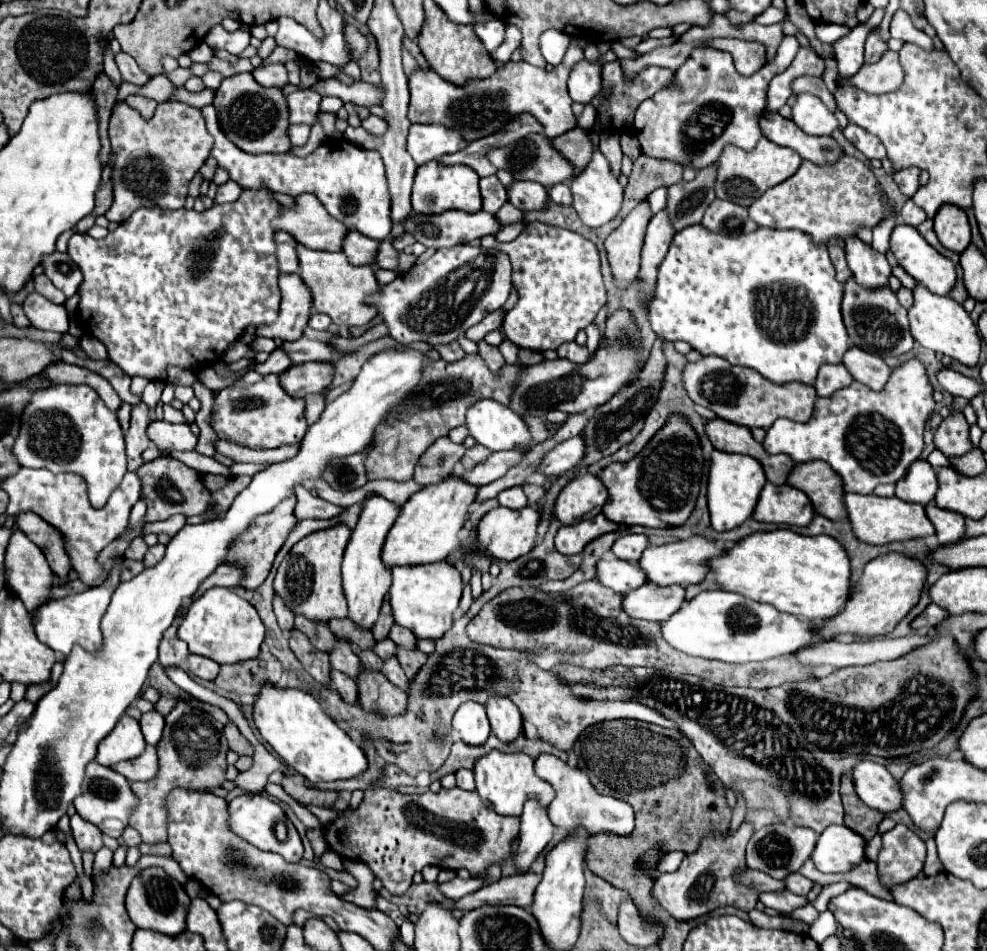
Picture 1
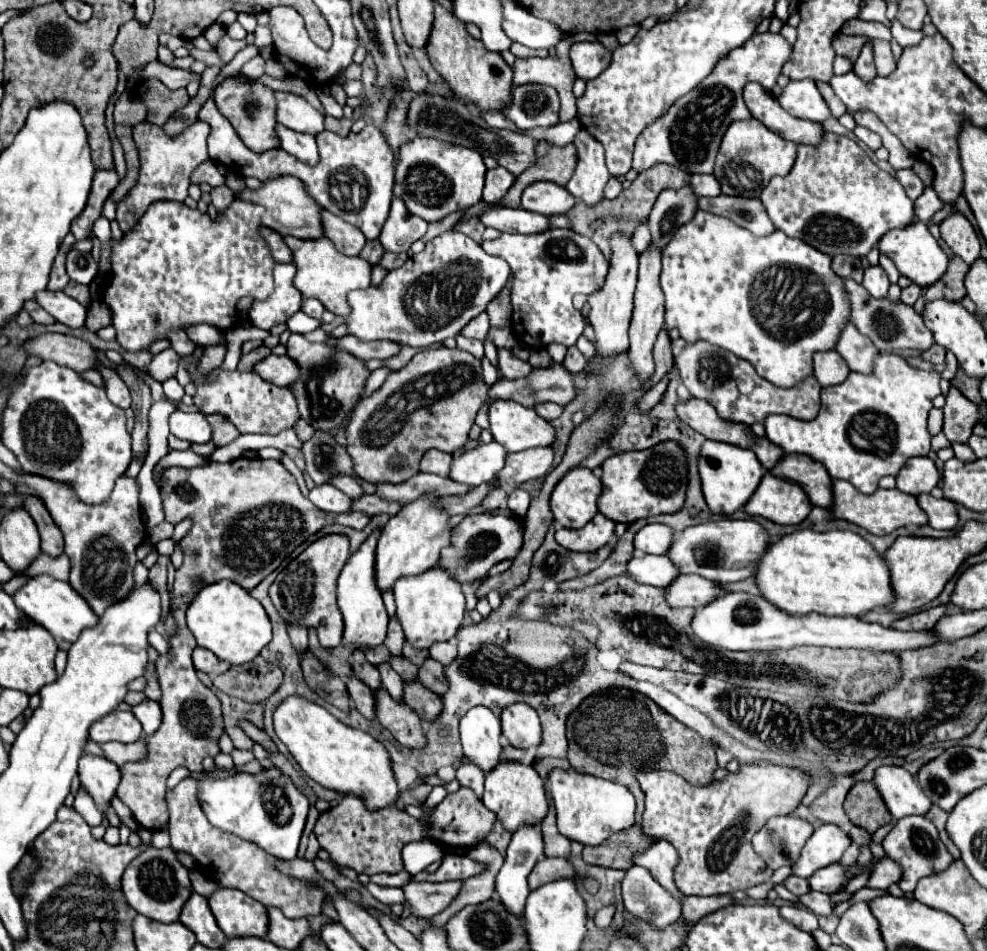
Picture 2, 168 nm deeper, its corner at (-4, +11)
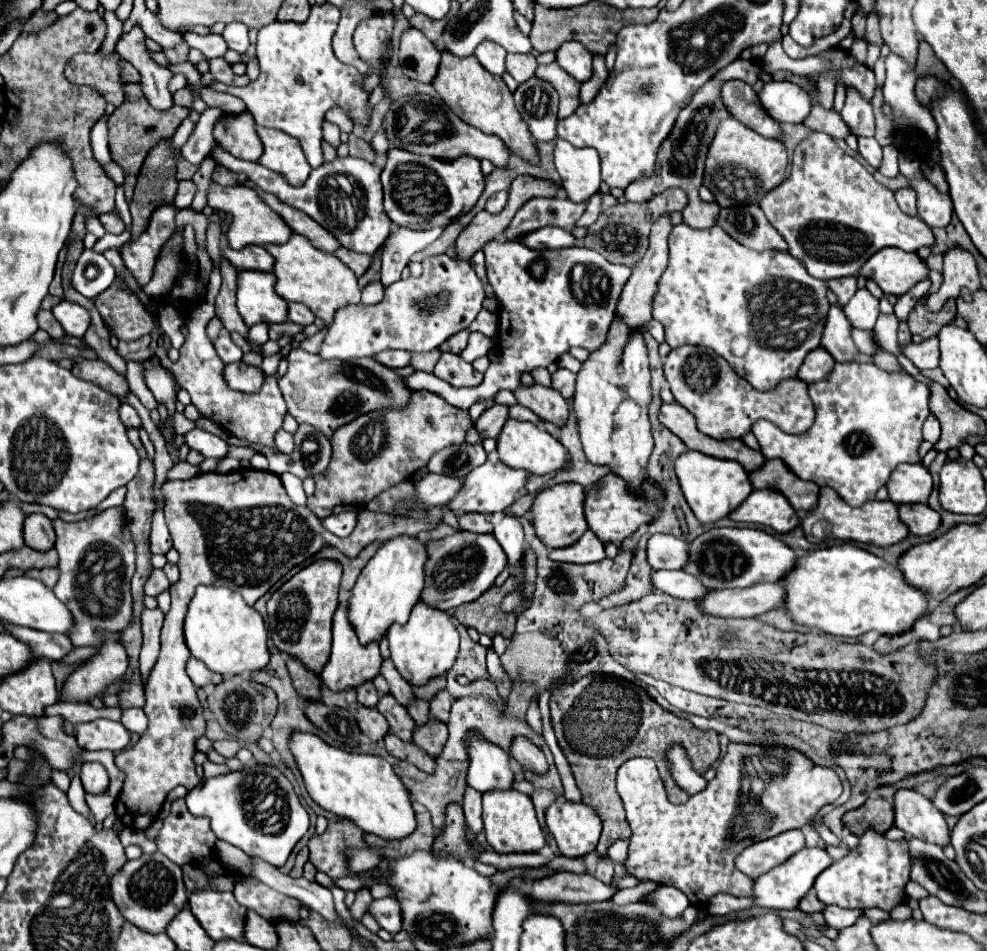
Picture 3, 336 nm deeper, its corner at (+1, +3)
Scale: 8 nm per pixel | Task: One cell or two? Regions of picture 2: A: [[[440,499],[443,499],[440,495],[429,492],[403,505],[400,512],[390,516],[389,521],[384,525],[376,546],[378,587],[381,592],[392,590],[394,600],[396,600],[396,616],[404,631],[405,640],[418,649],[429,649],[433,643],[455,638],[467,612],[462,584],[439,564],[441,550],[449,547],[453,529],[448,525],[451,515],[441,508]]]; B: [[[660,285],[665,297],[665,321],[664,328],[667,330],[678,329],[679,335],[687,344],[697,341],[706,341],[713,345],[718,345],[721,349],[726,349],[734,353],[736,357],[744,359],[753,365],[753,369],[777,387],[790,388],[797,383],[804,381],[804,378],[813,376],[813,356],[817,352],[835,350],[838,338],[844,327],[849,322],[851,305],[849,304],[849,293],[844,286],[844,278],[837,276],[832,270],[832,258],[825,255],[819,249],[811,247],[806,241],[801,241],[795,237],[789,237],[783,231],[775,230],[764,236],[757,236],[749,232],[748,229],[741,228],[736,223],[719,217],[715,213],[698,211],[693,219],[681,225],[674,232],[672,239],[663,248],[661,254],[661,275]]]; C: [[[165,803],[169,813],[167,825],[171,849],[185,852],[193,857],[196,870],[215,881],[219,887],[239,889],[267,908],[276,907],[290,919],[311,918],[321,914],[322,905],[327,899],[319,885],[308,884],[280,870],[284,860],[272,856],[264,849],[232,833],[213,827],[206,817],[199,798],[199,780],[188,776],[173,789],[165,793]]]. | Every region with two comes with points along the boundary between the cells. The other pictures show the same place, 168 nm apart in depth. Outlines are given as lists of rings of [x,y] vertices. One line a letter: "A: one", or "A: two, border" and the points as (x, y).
A: two, border (439, 564), (431, 566), (415, 575), (402, 575), (393, 584), (391, 589)
B: one
C: one

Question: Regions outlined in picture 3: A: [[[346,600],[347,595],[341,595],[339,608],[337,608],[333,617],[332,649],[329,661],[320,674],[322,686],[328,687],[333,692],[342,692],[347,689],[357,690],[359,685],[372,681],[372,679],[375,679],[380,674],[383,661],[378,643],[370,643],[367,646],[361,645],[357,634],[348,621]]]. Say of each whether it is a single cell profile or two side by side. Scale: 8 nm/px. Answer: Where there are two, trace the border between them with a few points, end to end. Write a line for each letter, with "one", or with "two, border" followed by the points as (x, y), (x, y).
A: one

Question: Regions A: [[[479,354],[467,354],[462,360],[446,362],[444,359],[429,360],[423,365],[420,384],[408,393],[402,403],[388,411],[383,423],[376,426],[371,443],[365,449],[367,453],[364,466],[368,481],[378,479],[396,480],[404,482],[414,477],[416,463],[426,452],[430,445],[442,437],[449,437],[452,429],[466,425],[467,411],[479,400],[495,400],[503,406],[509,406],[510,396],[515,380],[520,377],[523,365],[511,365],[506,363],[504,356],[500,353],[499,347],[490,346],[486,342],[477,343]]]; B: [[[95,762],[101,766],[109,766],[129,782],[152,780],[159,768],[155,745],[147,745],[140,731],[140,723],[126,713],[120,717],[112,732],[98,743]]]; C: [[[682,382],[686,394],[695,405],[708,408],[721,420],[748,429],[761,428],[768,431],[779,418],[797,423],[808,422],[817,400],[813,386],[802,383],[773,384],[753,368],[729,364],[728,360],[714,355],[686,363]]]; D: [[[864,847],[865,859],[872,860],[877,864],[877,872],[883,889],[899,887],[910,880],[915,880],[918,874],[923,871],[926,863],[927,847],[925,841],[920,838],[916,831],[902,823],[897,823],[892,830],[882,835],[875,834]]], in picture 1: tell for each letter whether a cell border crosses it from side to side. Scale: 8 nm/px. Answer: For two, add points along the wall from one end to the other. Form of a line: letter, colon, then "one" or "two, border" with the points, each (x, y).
A: two, border (479, 354), (485, 365), (494, 375), (497, 375), (507, 363)
B: two, border (147, 745), (137, 756), (122, 759), (109, 767)
C: one
D: two, border (881, 835), (881, 848), (875, 858), (875, 862)

